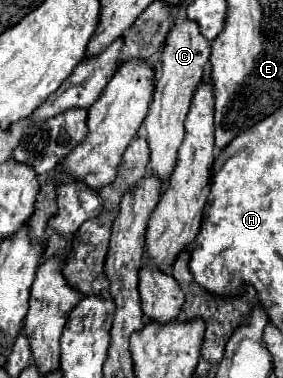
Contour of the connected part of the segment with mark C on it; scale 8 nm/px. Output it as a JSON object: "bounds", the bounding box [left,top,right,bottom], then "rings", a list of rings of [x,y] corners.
{"bounds":[143,17,211,183],"rings":[[[187,17],[181,19],[179,23],[175,23],[165,39],[163,55],[161,55],[161,73],[159,73],[157,85],[155,85],[155,97],[151,101],[147,117],[143,121],[143,125],[147,129],[149,149],[151,149],[149,169],[163,183],[169,181],[169,177],[175,169],[177,151],[181,147],[181,141],[185,139],[183,123],[189,113],[193,93],[195,93],[197,85],[201,83],[205,67],[209,63],[209,53],[211,53],[209,41],[205,41],[205,37],[201,37],[199,25],[195,21],[189,21]]]}

